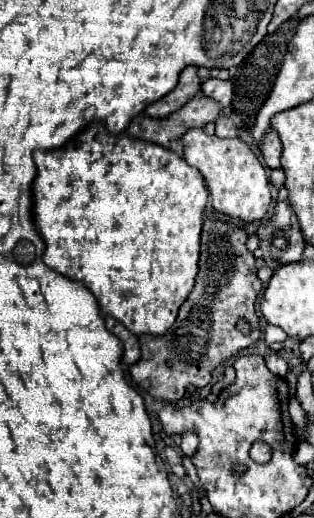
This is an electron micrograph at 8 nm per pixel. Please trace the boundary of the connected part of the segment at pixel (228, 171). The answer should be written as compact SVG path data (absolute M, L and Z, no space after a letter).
M188 129L182 137L182 143L186 163L200 169L206 179L214 211L234 217L242 223L256 223L268 213L272 201L268 171L242 139L220 139L216 135L206 135L202 129Z

